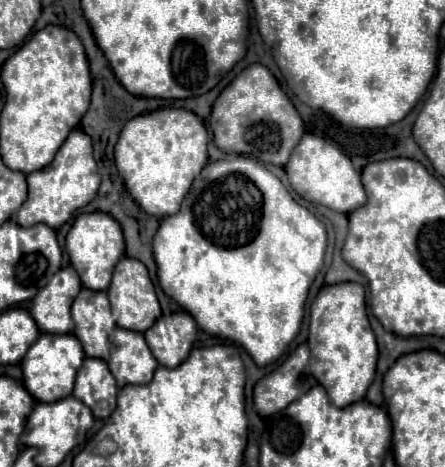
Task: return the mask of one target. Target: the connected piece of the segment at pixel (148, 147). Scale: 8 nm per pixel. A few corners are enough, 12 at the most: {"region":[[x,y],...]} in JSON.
{"region":[[194,112],[124,126],[114,160],[150,216],[178,212],[206,166]]}

